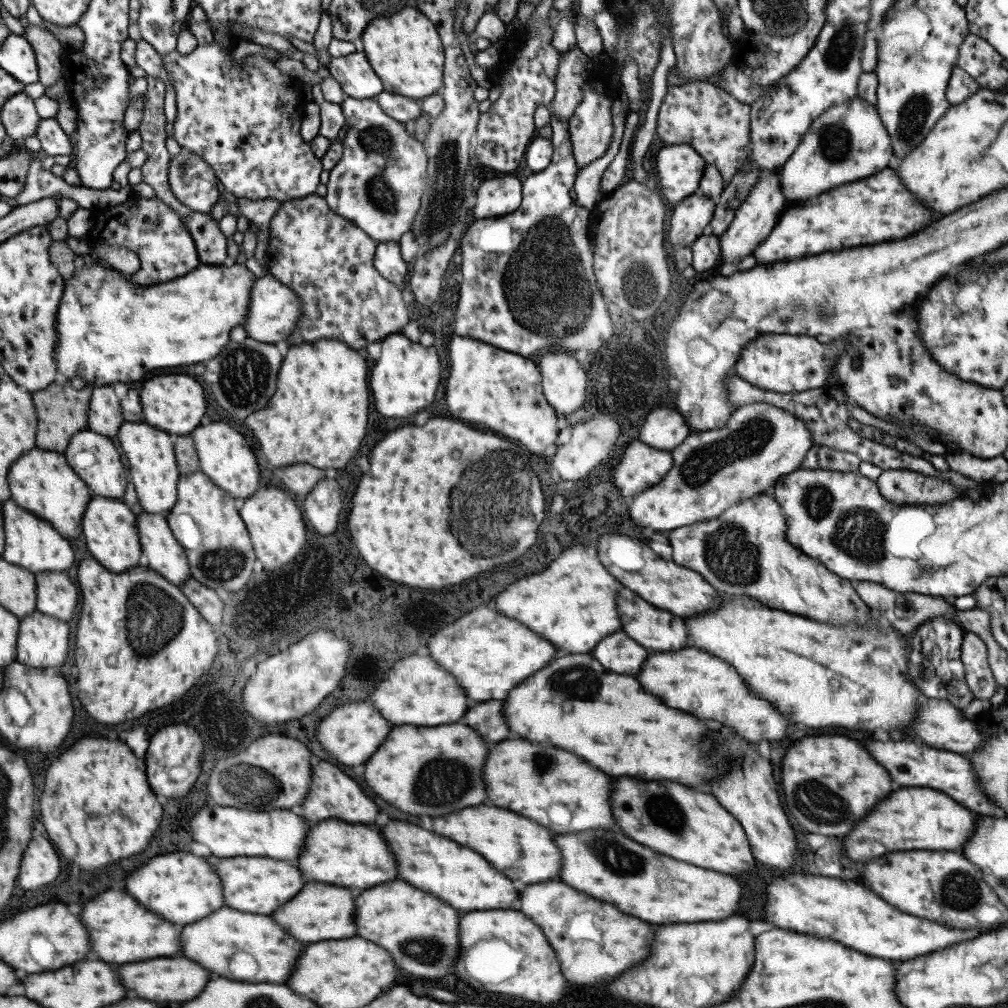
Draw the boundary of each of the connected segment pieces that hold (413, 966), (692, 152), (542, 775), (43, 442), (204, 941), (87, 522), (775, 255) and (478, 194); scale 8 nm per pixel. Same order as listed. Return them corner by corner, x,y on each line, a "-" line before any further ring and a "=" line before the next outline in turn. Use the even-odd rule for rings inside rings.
385,882
381,886
367,888
357,896
357,936
384,948
400,970
425,979
441,978
454,969
452,966
458,955
456,950
460,947
458,920
459,912
451,906
405,882
=
667,144
661,147
655,158
655,170
657,170
655,180
659,194
663,194
665,202
676,204
686,196
698,193
698,184
705,164
697,151
688,144
=
511,737
497,742
489,748
489,756
483,766
483,780
487,800
493,806
509,808
519,816
525,816
555,834
576,833
581,831
613,831
616,824
609,804
612,780
603,772
591,768
588,762
572,752
559,750
549,744
535,744
527,740
-
551,806
567,806
570,823
566,826
554,824
547,816
=
56,379
49,383
43,390
30,394
34,411
37,414
37,432
35,432
35,444
43,450
55,450
62,453
68,440
77,432
88,429
87,410
88,402
93,388
89,385
77,386
67,381
=
219,908
193,924
185,924
181,928
179,946
181,946
179,956
189,956
193,962
201,964
205,970
221,974
221,976
225,976
227,960
231,954
249,952
251,956
257,958
257,966
259,966
257,976
249,982
273,982
275,984
284,984
289,980
295,960
303,948
297,940
287,936
271,918
237,912
231,908
=
90,495
80,528
89,554
109,572
120,573
142,563
135,517
121,500
=
892,165
865,180
837,186
815,196
813,200
795,204
783,216
779,214
771,234
752,252
754,259
758,264
771,263
829,250
833,252
841,248
877,244
883,240
899,240
901,236
905,238
907,234
913,234
927,226
931,220
939,218
939,214
929,212
925,206
919,208
919,202
913,200
911,192
903,194
901,182
889,168
893,168
=
512,173
502,178
485,179
475,190
475,203
471,210
475,218
503,217
513,212
521,200
520,182

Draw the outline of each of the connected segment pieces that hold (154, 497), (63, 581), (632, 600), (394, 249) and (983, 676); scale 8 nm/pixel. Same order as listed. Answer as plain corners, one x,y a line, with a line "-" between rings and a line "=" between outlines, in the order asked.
125,420
116,436
129,464
129,474
139,506
145,512
164,516
175,505
176,482
179,476
172,437
146,422
134,423
=
45,571
34,575
36,610
54,619
69,622
77,603
77,588
65,572
=
619,588
619,592
617,592
617,614
621,616
621,630
627,636
631,636
637,644
641,644
643,648
667,652
667,650
679,650
679,648
689,646
687,632
685,632
681,618
653,608
651,604
641,600
637,594
629,592
627,588
=
378,242
374,250
373,266
385,280
399,284
407,274
407,266
401,258
397,242
=
966,631
960,644
960,659
964,666
964,679
974,698
989,700
998,688
986,661
987,648
972,632

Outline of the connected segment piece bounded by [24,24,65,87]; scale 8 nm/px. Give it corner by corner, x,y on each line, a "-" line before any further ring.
33,24
25,28
24,38
34,52
38,82
46,87
61,79
65,54
63,45
51,33

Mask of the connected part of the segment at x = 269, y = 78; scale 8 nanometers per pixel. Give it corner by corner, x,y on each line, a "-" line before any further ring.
215,41
197,45
185,55
172,50
162,56
164,69
171,73
175,95
172,137
179,146
192,150
207,162
229,199
272,198
283,202
307,196
319,184
319,172
322,170
320,159
299,135
305,102
298,92
302,92
303,84
277,69
275,61
279,56
289,57
274,50
262,50
260,54
247,55
240,65
234,65
231,48
223,49

